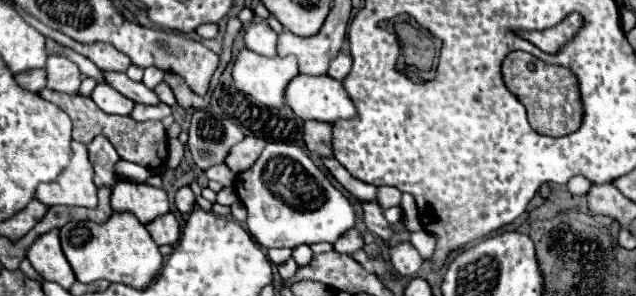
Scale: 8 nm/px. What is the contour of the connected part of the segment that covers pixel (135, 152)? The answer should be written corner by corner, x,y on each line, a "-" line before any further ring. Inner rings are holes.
42,88
38,94
44,100
48,100
48,102
56,104
58,108
62,108
72,118
72,140
88,144
88,142
92,142
94,136
102,134
110,140
110,144
116,148
116,152
122,160
140,164
140,166
144,166
144,168
148,168
154,173
165,168
166,158
168,158
168,142
166,142
168,136
166,136
166,130
164,130
162,122
158,122
158,120
136,122
130,116
106,114
94,104
94,100
90,96
82,96
80,92
70,96
70,94
64,94
64,92
54,92
50,88
-
160,144
162,144
162,152
160,152

